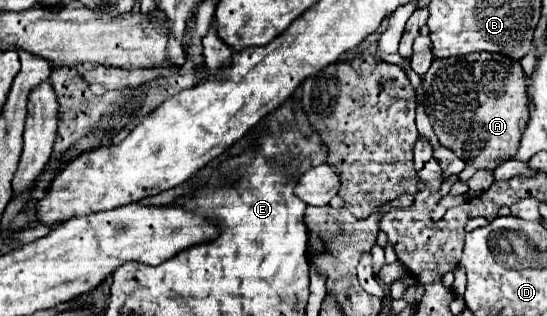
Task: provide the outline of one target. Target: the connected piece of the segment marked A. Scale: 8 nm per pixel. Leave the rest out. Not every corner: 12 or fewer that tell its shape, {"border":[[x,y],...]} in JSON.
{"border":[[496,53],[434,59],[440,145],[494,171],[528,125],[526,77]]}

